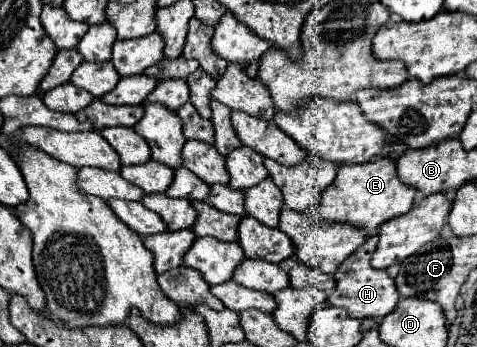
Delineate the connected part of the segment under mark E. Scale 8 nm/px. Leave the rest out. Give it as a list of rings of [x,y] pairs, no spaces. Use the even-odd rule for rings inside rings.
[[[376,157],[364,165],[340,165],[336,181],[322,193],[318,217],[334,223],[352,223],[374,235],[384,221],[410,211],[414,193],[410,185],[404,185],[396,177],[396,163],[390,157]]]

